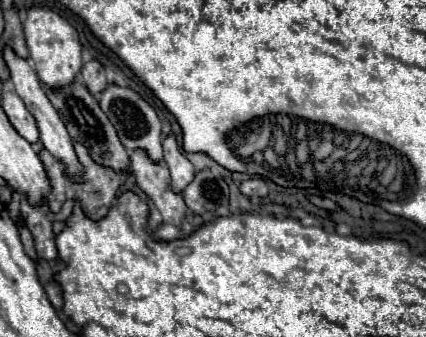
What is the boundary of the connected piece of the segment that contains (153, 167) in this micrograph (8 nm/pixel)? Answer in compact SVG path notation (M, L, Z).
M136 148L130 154L130 168L136 176L138 186L160 210L164 224L180 224L186 214L186 202L182 194L172 190L168 166L164 162L150 160L146 150Z

